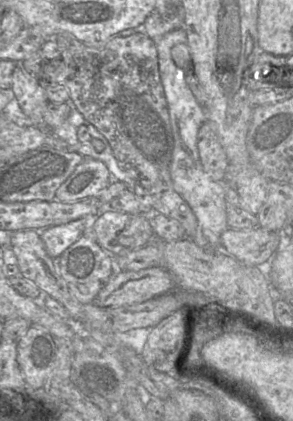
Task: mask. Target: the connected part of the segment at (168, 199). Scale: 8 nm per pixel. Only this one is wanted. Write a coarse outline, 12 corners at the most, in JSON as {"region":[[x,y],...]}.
{"region":[[53,39],[72,106],[152,211],[193,239],[170,176],[174,138],[155,42]]}

